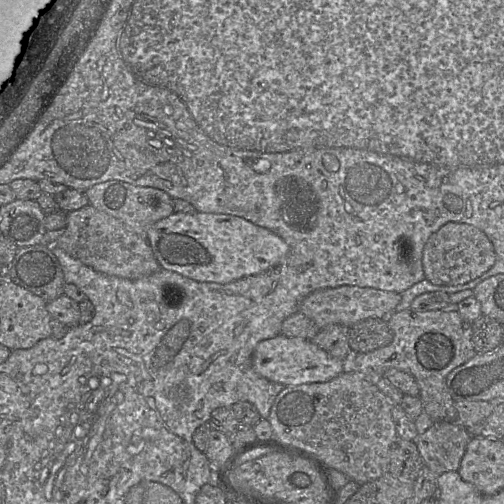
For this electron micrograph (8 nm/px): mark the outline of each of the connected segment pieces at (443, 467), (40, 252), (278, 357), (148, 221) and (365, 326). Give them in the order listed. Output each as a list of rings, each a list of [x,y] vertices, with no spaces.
[[[434,421],[433,424],[413,440],[424,466],[440,475],[448,471],[457,471],[464,456],[468,442],[472,436],[467,429],[458,422]]]
[[[33,245],[18,248],[18,251],[6,267],[7,278],[17,285],[49,303],[64,294],[65,278],[57,257],[52,252],[53,245]]]
[[[279,334],[257,344],[252,354],[252,366],[259,375],[270,381],[295,386],[330,381],[344,372],[349,367],[349,362],[331,356],[312,340]]]
[[[108,180],[90,187],[85,193],[89,204],[119,219],[125,226],[144,238],[153,224],[176,212],[173,198],[155,187],[138,186],[121,180]]]
[[[372,317],[349,327],[348,344],[352,354],[362,354],[387,346],[393,332],[381,318]]]

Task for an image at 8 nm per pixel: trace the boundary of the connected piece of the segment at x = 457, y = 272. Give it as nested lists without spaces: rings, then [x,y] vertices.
[[[448,222],[427,240],[423,249],[425,278],[435,285],[465,284],[485,273],[496,260],[494,245],[479,228],[461,222]]]

